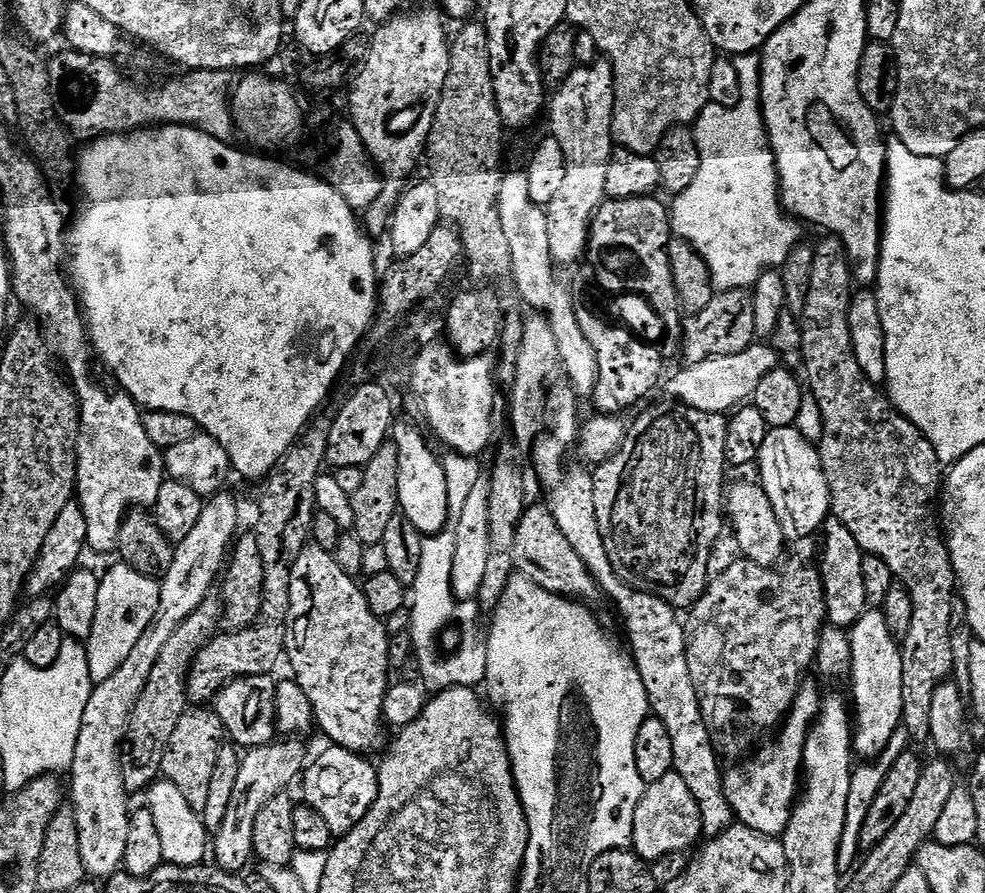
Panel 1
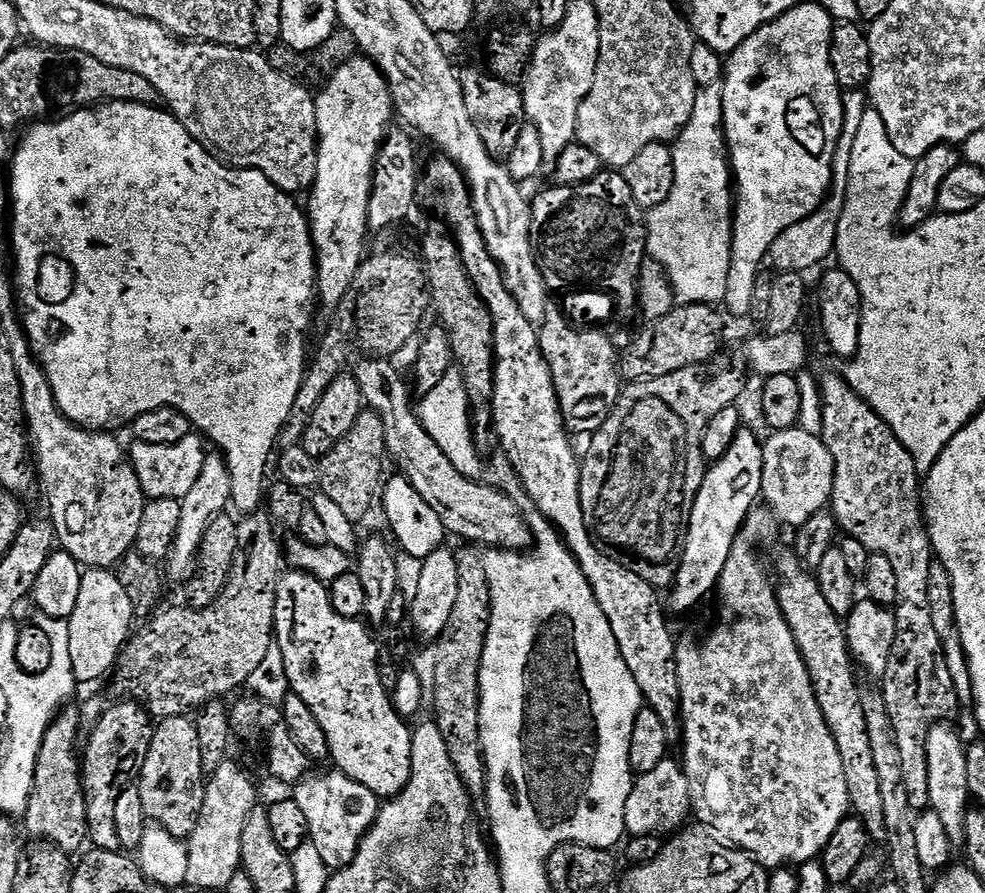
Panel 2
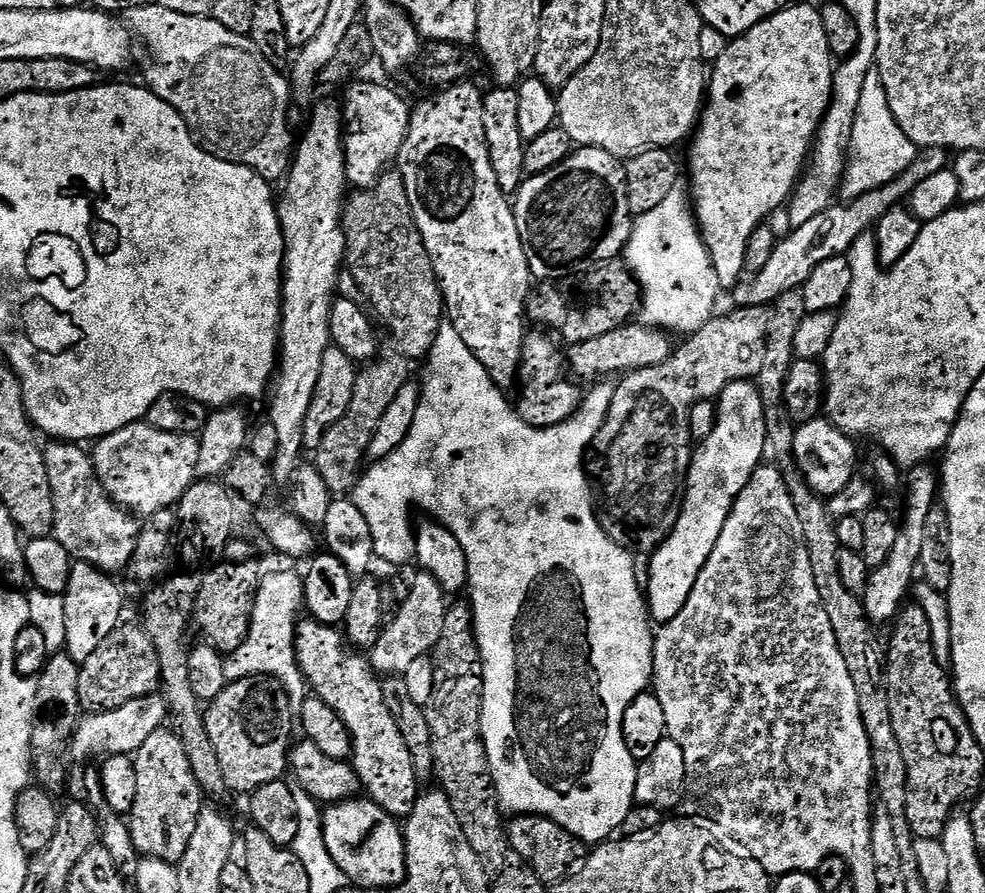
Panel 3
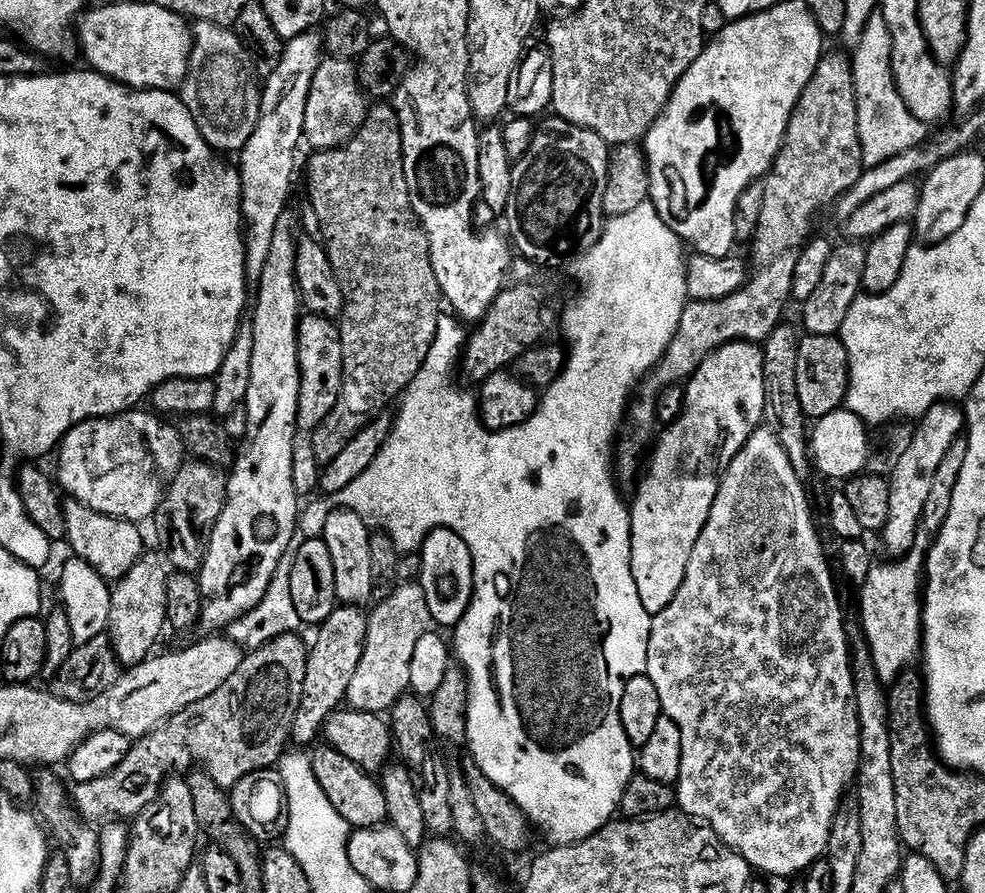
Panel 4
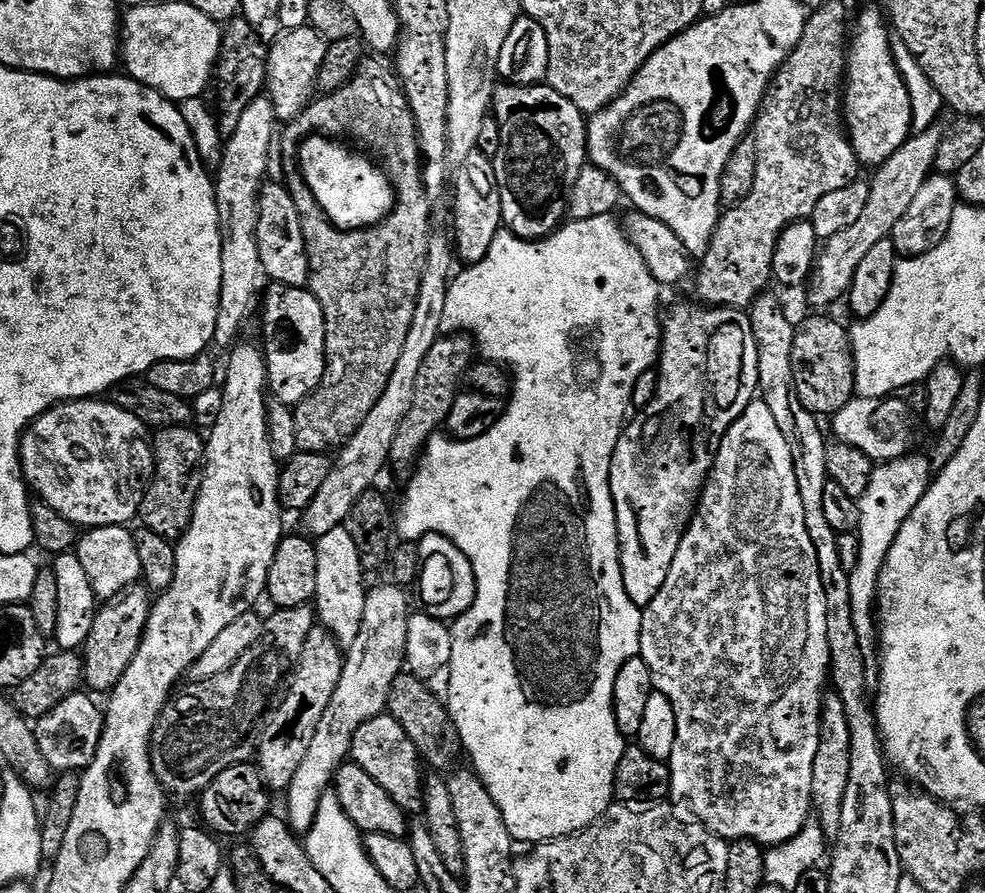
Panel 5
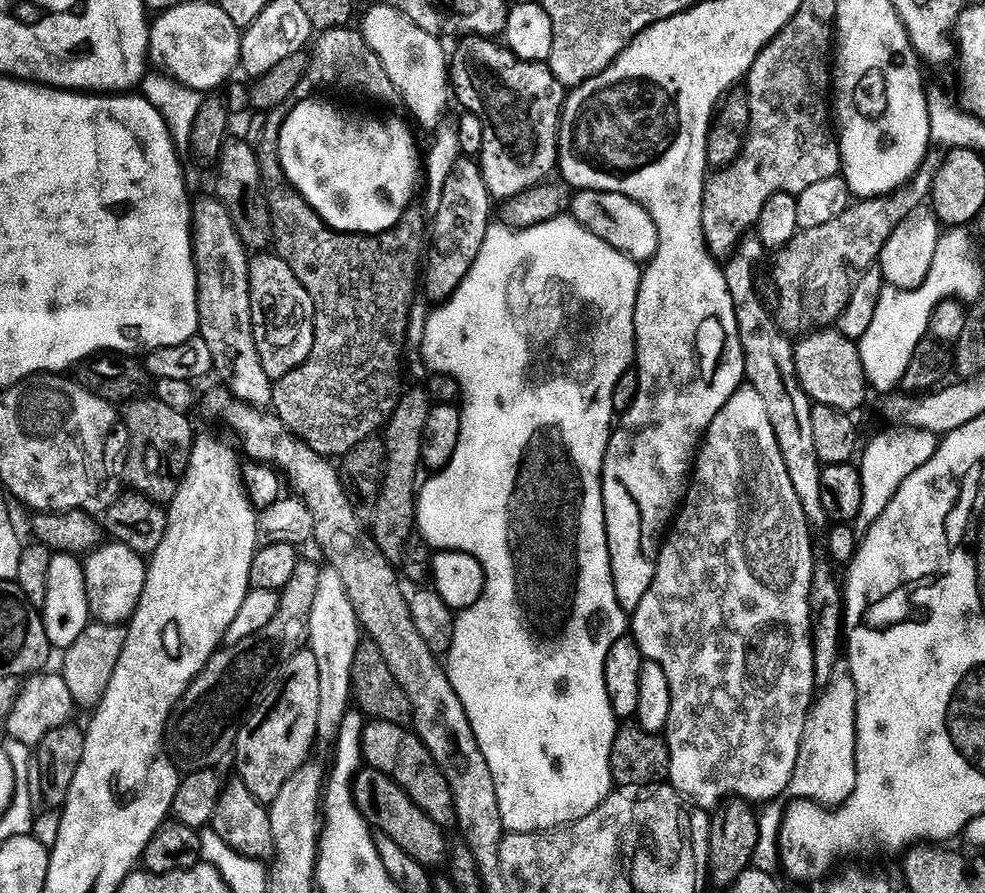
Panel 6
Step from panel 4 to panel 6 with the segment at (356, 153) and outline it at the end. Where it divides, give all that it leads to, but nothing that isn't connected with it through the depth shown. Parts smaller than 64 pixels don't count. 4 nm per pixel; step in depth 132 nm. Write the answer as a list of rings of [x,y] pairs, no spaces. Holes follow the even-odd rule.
[[[352,26],[335,28],[319,37],[320,45],[311,55],[310,67],[301,85],[284,104],[268,114],[267,130],[262,144],[257,148],[263,178],[271,186],[267,193],[276,226],[275,251],[288,263],[290,270],[298,274],[298,282],[306,286],[316,311],[316,337],[312,357],[286,378],[275,381],[272,389],[274,415],[303,444],[310,446],[310,450],[325,458],[343,458],[350,450],[354,450],[354,446],[364,440],[373,439],[387,425],[388,417],[396,408],[396,395],[401,391],[400,359],[404,356],[404,348],[406,349],[408,319],[418,296],[418,281],[422,276],[422,261],[426,256],[426,241],[430,236],[429,217],[425,209],[420,209],[419,206],[406,209],[404,217],[393,228],[373,236],[361,236],[359,232],[335,232],[313,210],[310,202],[302,198],[298,189],[287,183],[281,168],[278,150],[281,128],[294,108],[300,105],[300,101],[311,97],[311,90],[324,88],[328,84],[341,84],[348,92],[361,92],[362,95],[369,96],[372,100],[381,100],[384,104],[397,103],[398,93],[394,82],[390,82],[390,74],[386,74],[386,66],[382,66],[378,54],[370,50],[363,31],[356,29],[355,32],[354,29]]]

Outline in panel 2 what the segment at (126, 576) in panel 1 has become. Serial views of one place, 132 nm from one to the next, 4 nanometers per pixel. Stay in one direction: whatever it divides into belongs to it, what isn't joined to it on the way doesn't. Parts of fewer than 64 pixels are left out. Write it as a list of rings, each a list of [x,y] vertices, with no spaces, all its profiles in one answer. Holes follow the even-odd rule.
[[[90,568],[84,572],[82,590],[78,594],[78,606],[74,606],[74,614],[66,621],[73,670],[81,685],[92,684],[115,669],[133,631],[132,608],[134,609],[134,598],[122,586],[115,571]]]

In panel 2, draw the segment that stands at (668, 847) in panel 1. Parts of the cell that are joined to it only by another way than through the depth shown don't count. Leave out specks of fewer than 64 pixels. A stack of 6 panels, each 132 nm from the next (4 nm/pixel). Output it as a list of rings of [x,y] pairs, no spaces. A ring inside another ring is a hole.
[[[666,758],[654,766],[654,770],[639,773],[635,777],[630,798],[626,804],[626,832],[629,837],[660,836],[675,833],[685,827],[688,811],[694,808],[694,789],[688,774],[679,763]]]

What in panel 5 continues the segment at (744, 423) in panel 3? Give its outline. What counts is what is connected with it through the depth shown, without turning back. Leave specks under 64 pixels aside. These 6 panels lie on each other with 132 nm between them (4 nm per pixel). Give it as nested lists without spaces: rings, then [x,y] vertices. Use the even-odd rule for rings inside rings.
[[[699,306],[700,308],[676,308],[672,312],[672,317],[669,320],[665,319],[662,324],[662,339],[660,341],[660,359],[658,361],[658,373],[660,377],[656,380],[656,397],[649,402],[644,408],[644,413],[641,416],[633,415],[630,423],[625,427],[620,434],[620,441],[612,455],[610,462],[610,490],[614,498],[614,510],[616,511],[616,525],[618,526],[618,538],[620,539],[620,565],[622,566],[622,582],[626,586],[626,594],[630,598],[630,602],[634,602],[641,609],[643,609],[650,602],[654,602],[654,594],[658,594],[658,590],[662,590],[662,582],[666,582],[666,574],[670,574],[670,562],[674,562],[674,554],[678,554],[678,546],[684,537],[684,529],[687,528],[688,523],[692,520],[692,516],[696,513],[696,505],[700,503],[700,493],[704,491],[704,483],[708,480],[710,470],[714,466],[714,458],[720,449],[722,438],[726,434],[726,430],[730,430],[730,426],[734,422],[738,422],[738,418],[742,414],[742,410],[746,410],[746,406],[750,406],[752,400],[757,399],[758,389],[760,387],[760,379],[758,378],[758,346],[754,338],[754,330],[752,329],[752,317],[747,311],[739,308],[717,308],[715,306]]]

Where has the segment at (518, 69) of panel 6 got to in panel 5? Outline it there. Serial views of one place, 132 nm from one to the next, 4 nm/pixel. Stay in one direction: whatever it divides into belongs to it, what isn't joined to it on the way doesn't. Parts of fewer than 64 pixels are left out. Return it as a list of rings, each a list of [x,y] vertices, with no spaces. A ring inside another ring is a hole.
[[[501,83],[496,89],[496,93],[492,96],[491,111],[494,113],[497,124],[500,127],[501,142],[498,146],[497,154],[491,159],[494,166],[494,174],[498,182],[498,190],[500,191],[500,201],[502,202],[502,224],[505,229],[513,232],[518,238],[524,240],[541,240],[544,237],[552,235],[557,228],[565,223],[568,216],[568,198],[567,195],[572,191],[573,186],[578,182],[578,174],[584,169],[584,165],[589,163],[588,159],[588,120],[585,113],[578,110],[578,106],[574,106],[574,102],[570,102],[570,98],[566,98],[562,94],[558,94],[558,90],[548,87],[547,83],[531,84],[530,86],[522,86],[521,84]]]

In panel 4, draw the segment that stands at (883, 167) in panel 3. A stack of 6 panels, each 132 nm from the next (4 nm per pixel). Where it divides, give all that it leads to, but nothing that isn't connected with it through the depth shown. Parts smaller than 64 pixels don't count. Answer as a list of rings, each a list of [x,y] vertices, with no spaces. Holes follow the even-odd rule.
[[[873,14],[869,18],[850,59],[865,165],[881,164],[884,160],[894,158],[894,154],[902,154],[902,150],[922,143],[928,126],[908,113],[908,107],[898,94],[896,79],[892,77],[892,39],[883,16]]]

